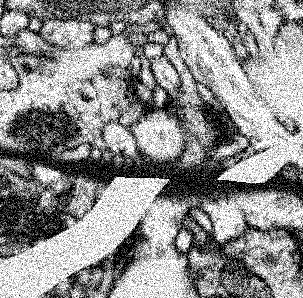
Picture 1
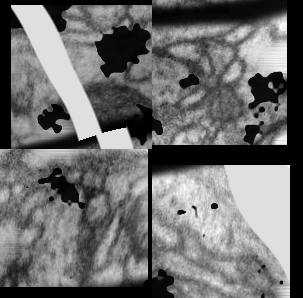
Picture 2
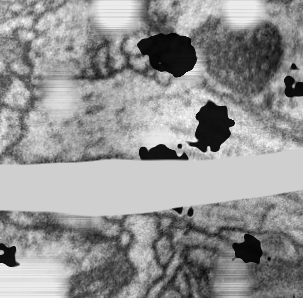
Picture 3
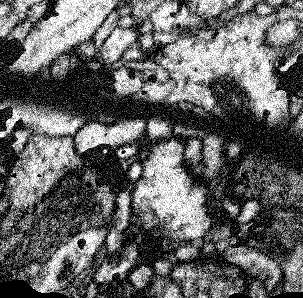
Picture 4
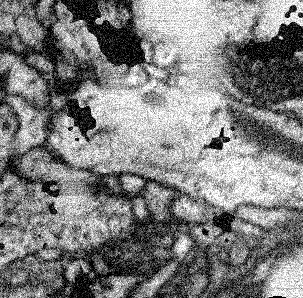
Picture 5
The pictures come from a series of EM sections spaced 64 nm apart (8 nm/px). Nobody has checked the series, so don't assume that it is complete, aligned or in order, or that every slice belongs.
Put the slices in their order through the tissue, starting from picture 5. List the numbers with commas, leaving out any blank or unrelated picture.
5, 3, 2, 1, 4

